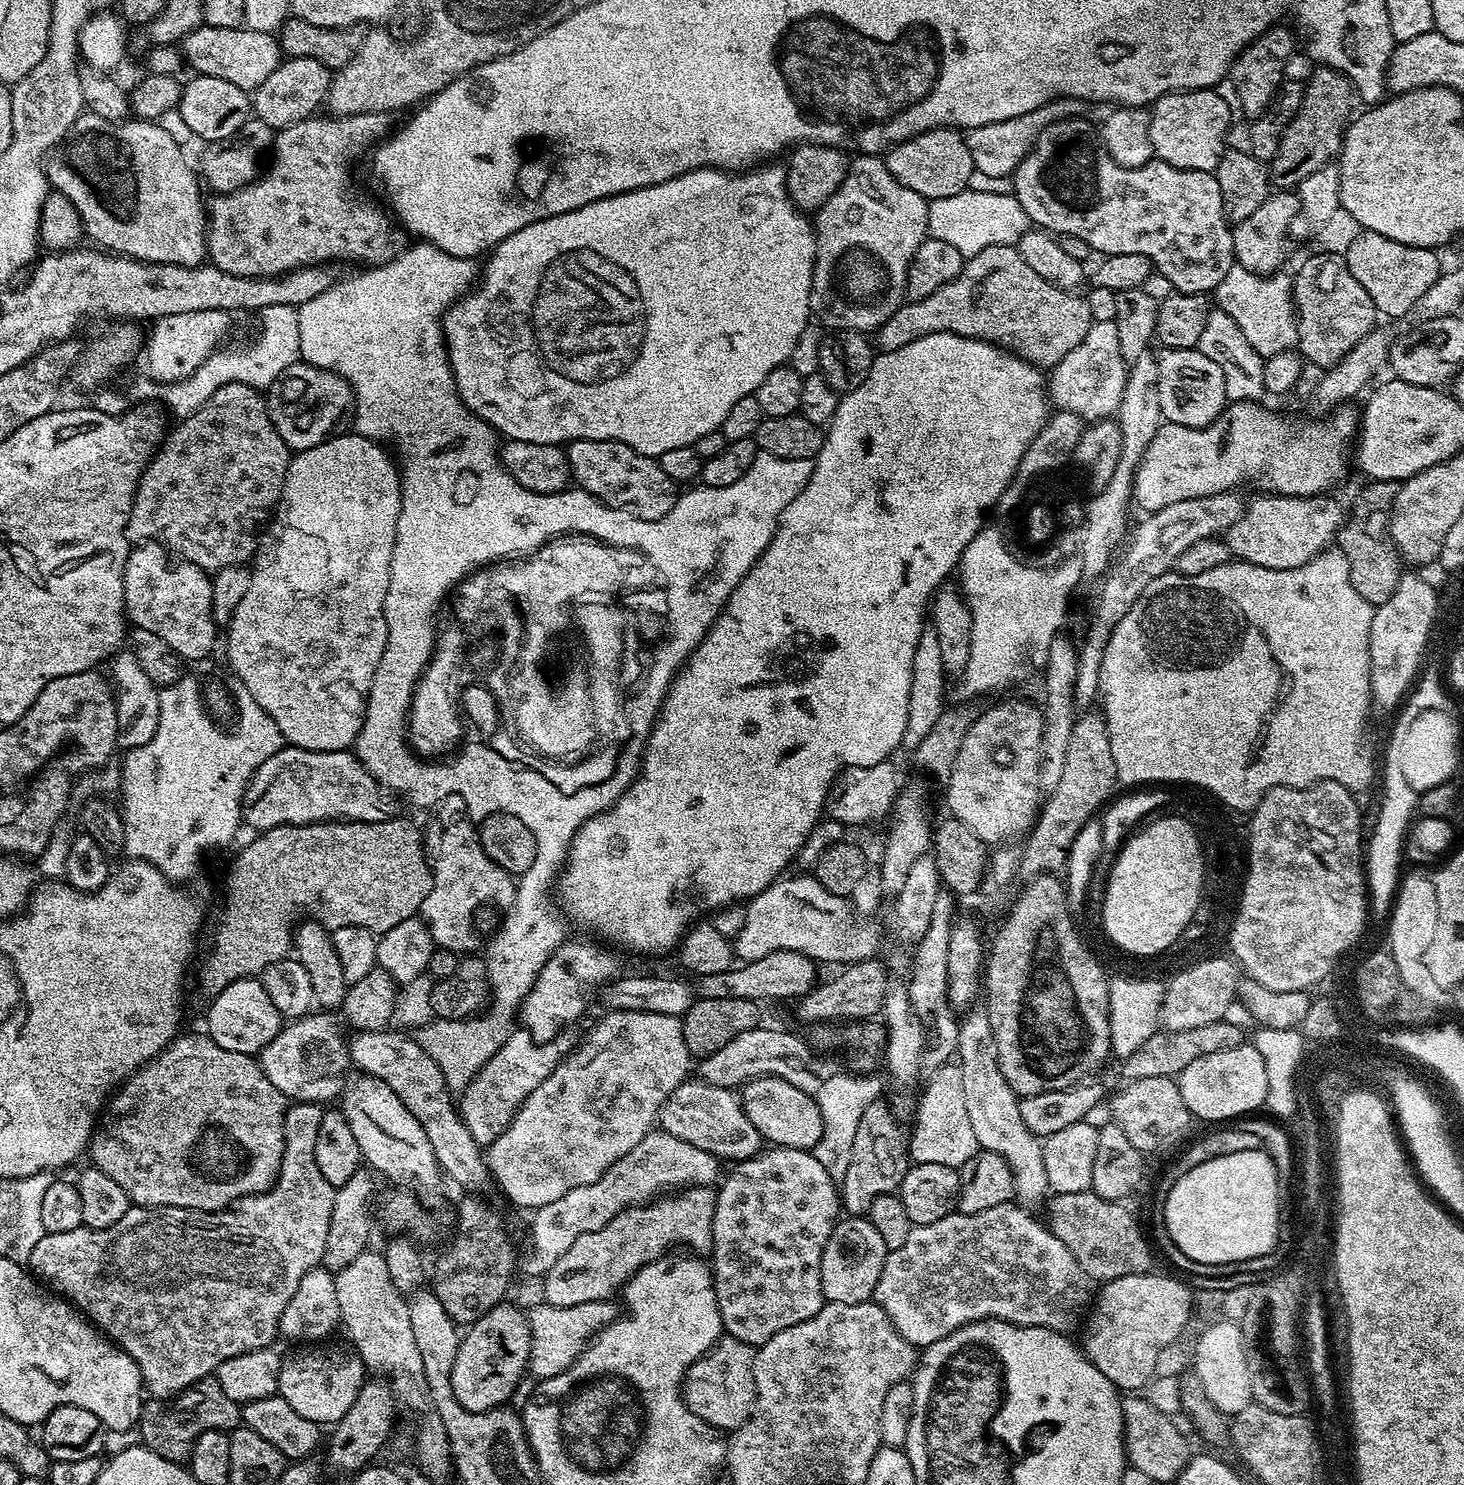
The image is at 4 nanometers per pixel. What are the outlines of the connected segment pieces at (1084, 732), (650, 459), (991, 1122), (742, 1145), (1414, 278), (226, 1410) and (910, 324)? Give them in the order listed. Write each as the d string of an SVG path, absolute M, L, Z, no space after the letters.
M1081 711L1076 719L1074 734L1070 734L1070 746L1066 749L1066 770L1062 770L1062 782L1058 782L1058 786L1051 789L1049 796L1052 797L1049 800L1047 797L1043 801L1027 833L1028 842L1019 851L1019 875L1024 876L1025 881L1030 881L1035 876L1044 875L1046 870L1065 867L1074 838L1078 837L1078 832L1087 823L1092 822L1097 813L1113 799L1117 791L1115 788L1118 788L1118 781L1114 754L1110 751L1110 734L1103 711Z
M574 440L566 451L573 481L603 504L632 512L643 520L661 520L674 510L678 485L662 470L657 457L638 454L638 450L613 440Z
M973 1007L963 1013L959 1023L958 1065L962 1072L967 1117L970 1118L971 1129L974 1130L979 1147L1006 1158L1014 1174L1014 1196L1021 1205L1043 1205L1050 1192L1046 1162L1042 1162L1044 1145L1041 1137L1026 1130L1016 1092L1008 1085L1006 1078L1002 1078L994 1046L994 1030L990 1026L988 1013L983 1007Z
M699 1078L685 1080L666 1098L660 1107L658 1124L663 1131L674 1134L674 1138L682 1138L682 1142L690 1142L690 1146L698 1146L724 1162L749 1160L762 1151L760 1131L746 1118L741 1097L733 1089L714 1086Z
M1363 230L1357 231L1357 236L1348 244L1348 249L1343 249L1342 255L1346 266L1350 266L1350 274L1370 294L1370 302L1374 302L1377 313L1384 316L1408 316L1412 307L1434 286L1436 279L1440 277L1442 265L1435 251L1430 248L1419 248L1418 246L1406 246L1402 242L1394 242L1394 238L1386 238L1382 234L1374 234Z
M205 1378L184 1389L175 1399L149 1399L140 1411L138 1429L143 1447L175 1464L183 1465L192 1455L192 1447L199 1436L210 1430L231 1433L232 1429L241 1427L241 1424L241 1405L236 1404L234 1398L226 1398L226 1394L222 1394L215 1378Z
M1010 244L986 246L986 250L978 250L978 254L967 257L960 276L946 286L930 294L930 298L908 300L902 305L875 333L874 340L880 352L902 350L910 342L922 338L926 334L953 332L959 336L969 336L975 340L987 340L997 348L1005 349L1020 356L1028 364L1035 364L1041 370L1055 368L1082 338L1086 338L1088 324L1076 324L1076 300L1067 288L1060 288L1053 281L1042 278L1022 258L1019 247Z

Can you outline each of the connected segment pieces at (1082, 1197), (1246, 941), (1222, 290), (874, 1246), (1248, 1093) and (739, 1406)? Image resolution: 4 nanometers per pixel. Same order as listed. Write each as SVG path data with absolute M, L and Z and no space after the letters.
M1091 1190L1078 1194L1057 1192L1047 1201L1046 1227L1066 1245L1066 1250L1070 1250L1074 1258L1078 1258L1078 1266L1082 1266L1089 1281L1105 1282L1123 1275L1142 1275L1153 1271L1153 1245L1145 1229L1144 1232L1140 1229L1139 1222L1124 1206Z
M1323 780L1311 784L1309 788L1275 788L1267 792L1255 805L1251 813L1252 825L1247 825L1246 828L1246 833L1252 839L1252 855L1246 858L1246 875L1243 879L1236 920L1232 926L1233 934L1230 936L1230 944L1235 945L1238 950L1234 955L1235 963L1246 973L1247 979L1274 991L1312 990L1319 980L1324 980L1331 974L1332 967L1340 960L1340 955L1347 948L1354 947L1356 939L1363 934L1364 923L1368 920L1370 896L1366 891L1366 864L1362 859L1362 840L1360 844L1360 808L1356 805L1356 800L1357 797L1346 786L1342 786L1336 780Z
M1233 263L1226 278L1219 283L1214 293L1217 307L1228 314L1242 330L1247 342L1256 353L1270 359L1291 351L1298 343L1295 300L1292 297L1292 281L1283 272L1260 275Z
M848 1216L837 1220L830 1234L830 1242L826 1242L826 1250L822 1250L822 1294L825 1301L830 1304L857 1304L872 1300L888 1254L886 1242L882 1242L882 1234L874 1230L868 1219Z
M1245 1042L1230 1050L1218 1050L1218 1054L1205 1054L1190 1062L1186 1070L1182 1070L1178 1077L1182 1102L1186 1102L1189 1112L1197 1121L1220 1120L1216 1122L1232 1122L1235 1116L1244 1116L1255 1108L1263 1109L1266 1098L1266 1062L1262 1062L1262 1054L1258 1054L1255 1043Z
M725 1335L712 1351L688 1367L683 1387L686 1406L712 1428L728 1434L735 1432L752 1417L752 1409L756 1406L755 1357L753 1345Z

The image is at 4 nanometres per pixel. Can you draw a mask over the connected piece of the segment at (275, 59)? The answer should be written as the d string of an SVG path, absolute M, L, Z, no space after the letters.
M201 24L182 41L182 55L187 67L193 73L201 76L213 76L214 78L226 78L226 82L234 82L242 91L251 93L274 70L278 70L282 59L280 41L273 33L250 30L246 27L223 28L222 26L210 26Z

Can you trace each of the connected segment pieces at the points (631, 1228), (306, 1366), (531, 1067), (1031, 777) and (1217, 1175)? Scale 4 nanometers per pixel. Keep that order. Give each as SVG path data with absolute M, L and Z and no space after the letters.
M693 1186L620 1212L602 1230L579 1236L574 1246L550 1266L542 1280L543 1299L554 1306L606 1300L615 1297L635 1272L659 1256L679 1248L696 1254L711 1253L715 1209L715 1191L708 1186Z
M308 1346L305 1352L285 1355L280 1361L278 1395L302 1418L321 1426L334 1426L354 1406L362 1386L366 1383L366 1369L362 1358L351 1348Z
M514 1030L506 1038L506 1042L482 1066L482 1070L464 1088L458 1098L458 1111L464 1120L466 1130L470 1130L470 1138L482 1146L495 1142L498 1134L506 1130L506 1126L512 1121L522 1102L550 1078L550 1074L574 1047L574 1040L565 1034L545 1040L533 1040L532 1035L523 1030Z
M1008 700L993 708L985 707L970 730L966 730L966 738L962 738L962 750L958 750L954 770L946 782L948 808L952 811L949 813L955 819L966 822L966 826L970 826L970 830L974 830L974 834L978 834L978 838L982 838L989 846L1003 845L1011 841L1008 840L1011 836L1018 835L1020 831L1023 833L1041 803L1040 747L1043 730L1044 714L1037 705L1035 708L1024 700Z
M1263 1147L1258 1150L1238 1150L1238 1154L1222 1154L1222 1158L1204 1160L1201 1164L1193 1166L1190 1174L1182 1174L1182 1178L1179 1178L1178 1182L1170 1190L1170 1194L1166 1198L1162 1209L1166 1230L1169 1231L1170 1238L1177 1244L1178 1250L1182 1250L1182 1254L1186 1254L1194 1262L1201 1262L1201 1260L1227 1260L1234 1256L1241 1256L1242 1254L1264 1252L1267 1247L1271 1247L1271 1240L1275 1239L1274 1232L1279 1230L1282 1201L1280 1189L1282 1189L1282 1183L1276 1176L1274 1162L1271 1161L1269 1153Z

